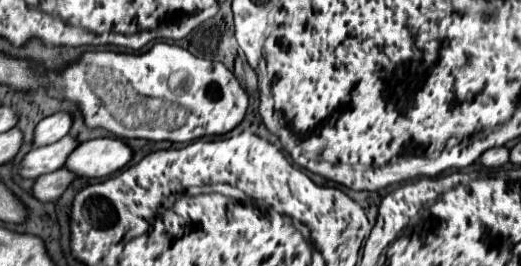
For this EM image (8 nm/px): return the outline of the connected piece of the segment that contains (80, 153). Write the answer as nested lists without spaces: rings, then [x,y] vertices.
[[[104,137],[80,143],[68,155],[64,169],[74,173],[76,177],[98,179],[122,169],[130,159],[132,151],[124,141],[114,137]]]

